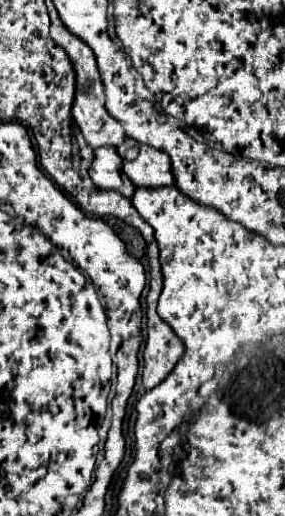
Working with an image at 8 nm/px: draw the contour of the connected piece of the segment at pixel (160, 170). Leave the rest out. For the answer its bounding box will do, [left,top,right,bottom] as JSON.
[117,138,175,188]

